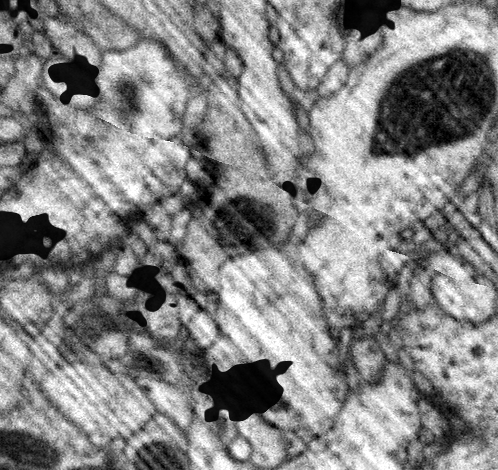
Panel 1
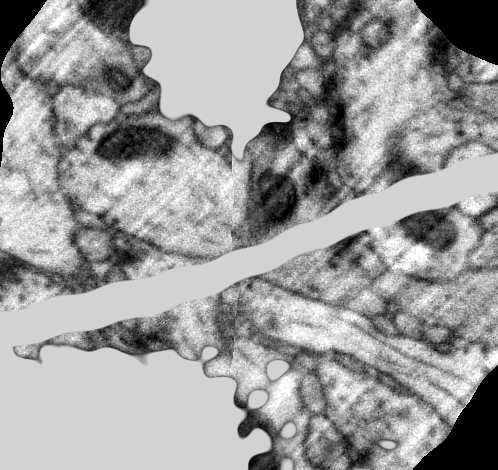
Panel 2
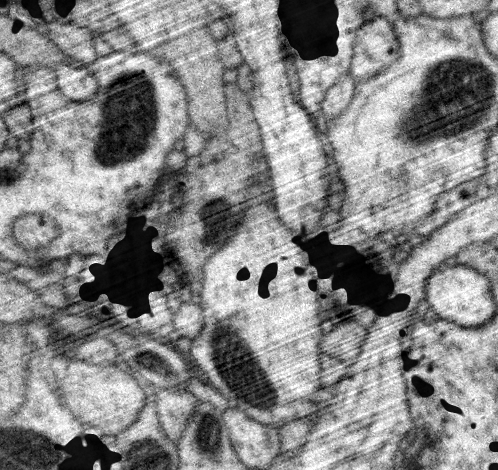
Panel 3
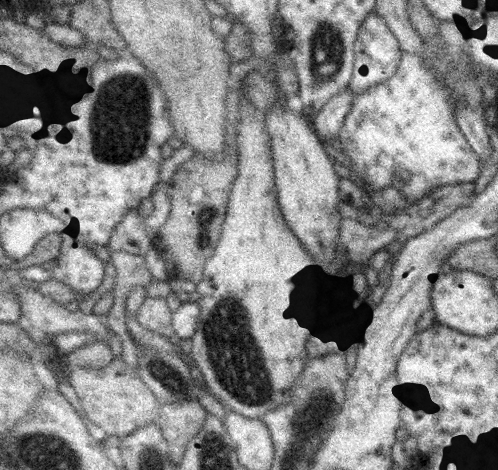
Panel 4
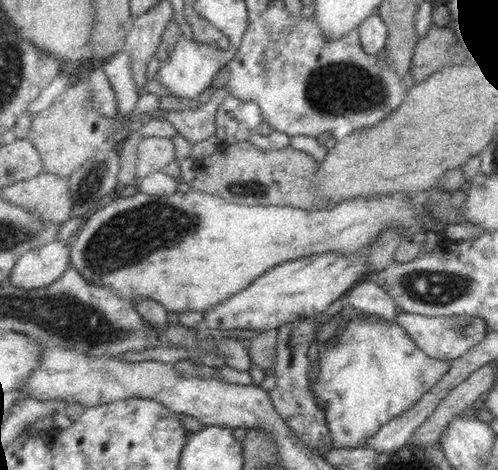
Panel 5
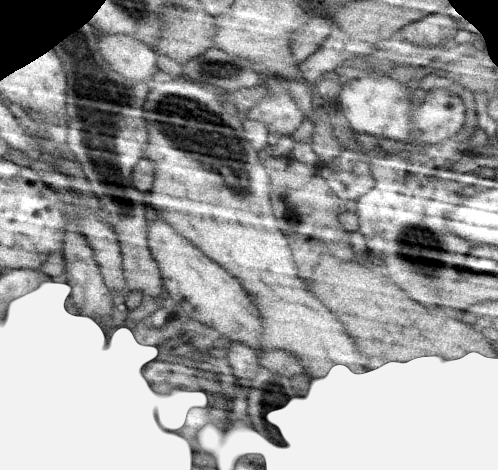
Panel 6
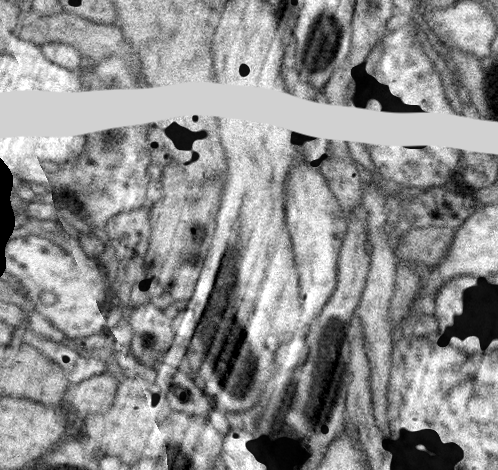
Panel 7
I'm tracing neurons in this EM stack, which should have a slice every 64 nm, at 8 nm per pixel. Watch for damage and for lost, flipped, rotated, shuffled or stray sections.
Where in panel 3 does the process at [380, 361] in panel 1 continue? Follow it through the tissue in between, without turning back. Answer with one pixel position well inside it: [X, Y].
[346, 341]

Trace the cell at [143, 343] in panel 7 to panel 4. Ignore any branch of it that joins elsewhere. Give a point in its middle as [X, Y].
[157, 317]

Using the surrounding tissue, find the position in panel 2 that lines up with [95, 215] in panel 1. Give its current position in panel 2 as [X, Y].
[364, 85]

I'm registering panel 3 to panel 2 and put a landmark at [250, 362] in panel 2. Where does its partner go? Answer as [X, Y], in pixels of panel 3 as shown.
[352, 160]

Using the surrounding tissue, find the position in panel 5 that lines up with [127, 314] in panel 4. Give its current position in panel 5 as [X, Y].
[154, 125]

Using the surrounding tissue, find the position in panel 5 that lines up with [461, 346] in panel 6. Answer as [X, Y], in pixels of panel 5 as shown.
[442, 93]

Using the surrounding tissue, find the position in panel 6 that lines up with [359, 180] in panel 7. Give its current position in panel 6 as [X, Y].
[185, 344]

